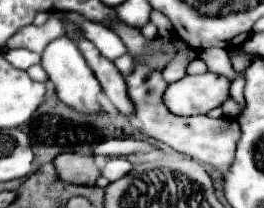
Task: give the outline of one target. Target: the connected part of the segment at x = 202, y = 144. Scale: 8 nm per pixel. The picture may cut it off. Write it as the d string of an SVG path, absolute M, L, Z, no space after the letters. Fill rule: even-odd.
M135 63L135 71L125 79L129 85L129 97L135 103L135 119L141 123L143 133L147 133L149 137L163 141L165 145L171 145L173 149L201 161L201 163L209 163L213 167L217 167L221 173L225 173L231 163L235 161L235 151L237 151L237 143L241 137L241 129L239 123L233 121L233 117L219 117L219 119L211 119L207 115L199 115L199 117L177 117L171 111L167 111L167 107L163 105L161 97L163 97L163 89L167 87L167 83L161 77L161 71L157 69L147 69L145 65Z

